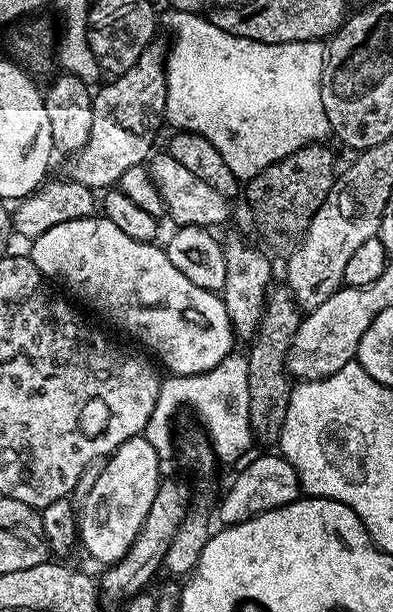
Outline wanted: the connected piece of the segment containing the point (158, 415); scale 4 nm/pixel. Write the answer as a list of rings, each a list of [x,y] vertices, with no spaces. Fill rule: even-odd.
[[[234,351],[219,363],[214,369],[204,371],[196,375],[168,375],[161,382],[158,393],[158,401],[155,402],[154,412],[150,415],[150,421],[144,426],[143,436],[150,445],[154,446],[154,451],[158,453],[162,461],[174,453],[174,439],[172,443],[172,418],[175,417],[181,405],[187,404],[194,407],[199,417],[202,419],[206,429],[206,435],[212,445],[213,454],[217,460],[226,465],[232,465],[250,446],[253,446],[251,427],[249,425],[248,411],[248,358],[245,354]]]

